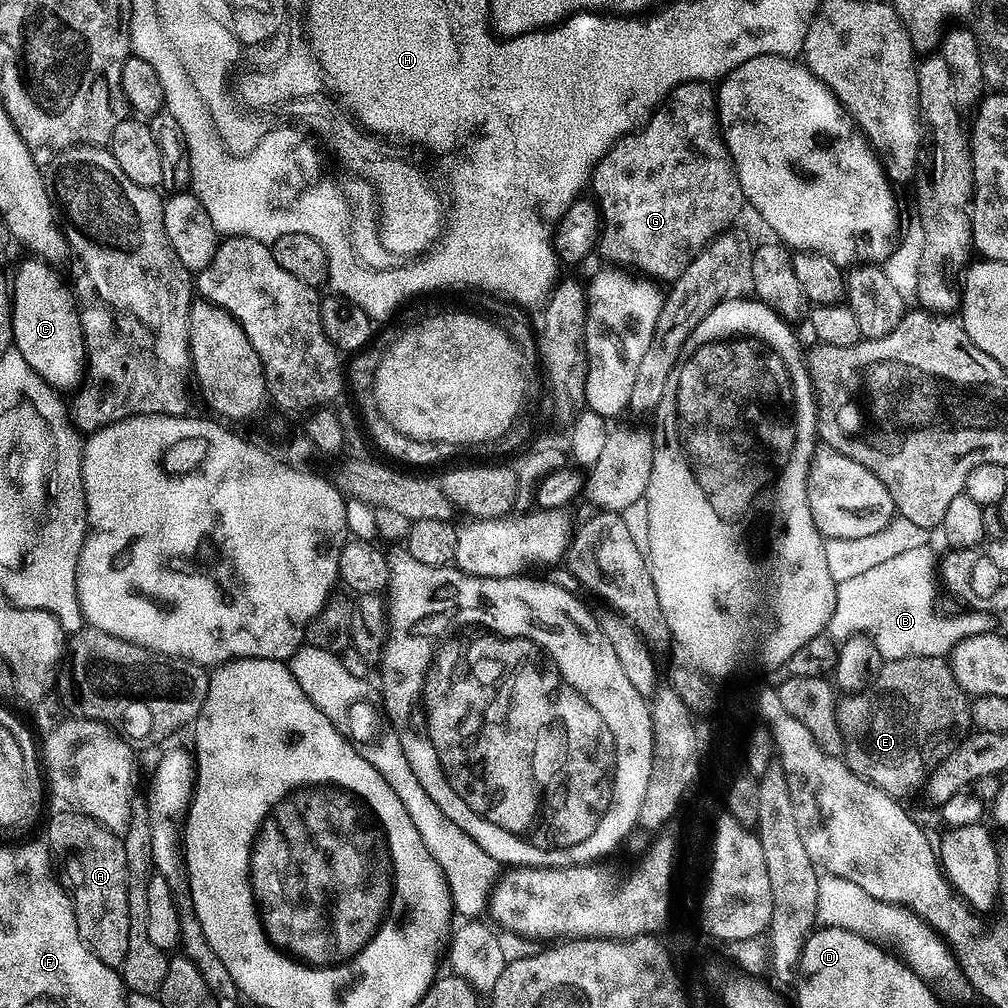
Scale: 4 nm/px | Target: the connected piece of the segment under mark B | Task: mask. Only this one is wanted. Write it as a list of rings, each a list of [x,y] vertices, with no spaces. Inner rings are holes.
[[[923,544],[922,546],[914,546],[914,550],[905,550],[903,554],[898,554],[894,558],[890,558],[887,560],[887,562],[881,562],[878,566],[870,566],[870,570],[865,570],[863,574],[858,574],[854,578],[846,578],[845,580],[839,581],[836,585],[836,606],[834,608],[834,614],[830,618],[830,622],[828,623],[828,627],[826,629],[828,635],[835,637],[835,639],[838,642],[845,642],[844,640],[848,640],[852,636],[852,632],[869,632],[870,635],[872,635],[873,640],[876,642],[874,644],[875,651],[879,652],[881,657],[885,661],[889,660],[901,660],[904,656],[942,656],[947,657],[949,653],[952,651],[952,647],[956,645],[960,640],[964,640],[967,636],[973,636],[974,634],[980,634],[982,632],[990,632],[993,631],[994,624],[992,624],[993,617],[989,615],[987,612],[981,612],[979,610],[971,610],[972,612],[960,612],[957,614],[957,616],[936,616],[936,574],[938,578],[938,562],[936,566],[936,552],[934,549],[932,549],[932,546],[929,546],[928,544]]]

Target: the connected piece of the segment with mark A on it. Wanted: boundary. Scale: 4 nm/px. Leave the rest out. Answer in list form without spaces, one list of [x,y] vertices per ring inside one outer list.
[[[75,810],[63,811],[49,818],[46,843],[59,859],[60,856],[64,859],[78,934],[88,949],[106,962],[106,966],[119,969],[126,958],[126,941],[130,938],[128,871],[123,839],[94,818]]]

